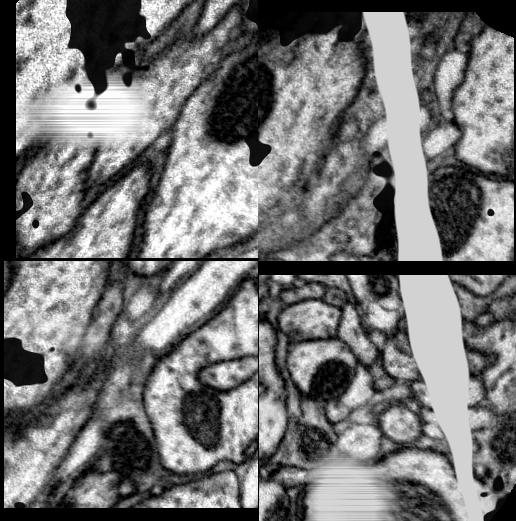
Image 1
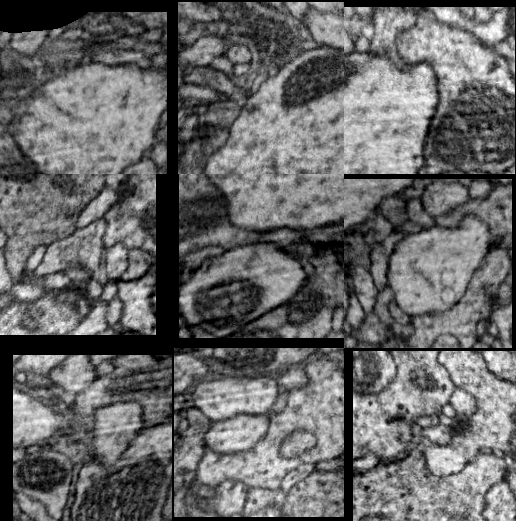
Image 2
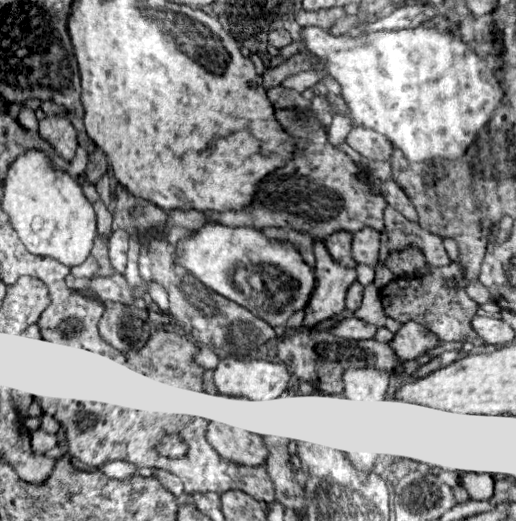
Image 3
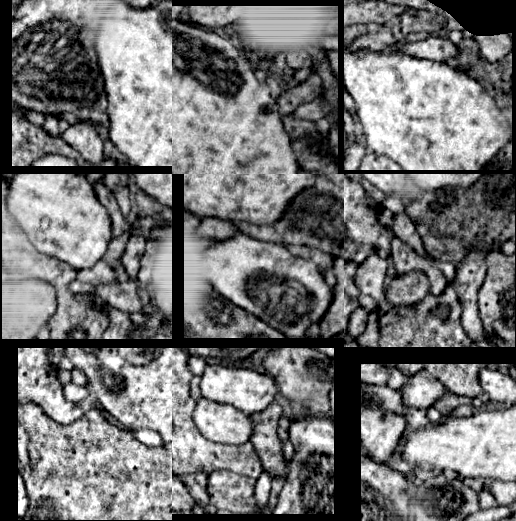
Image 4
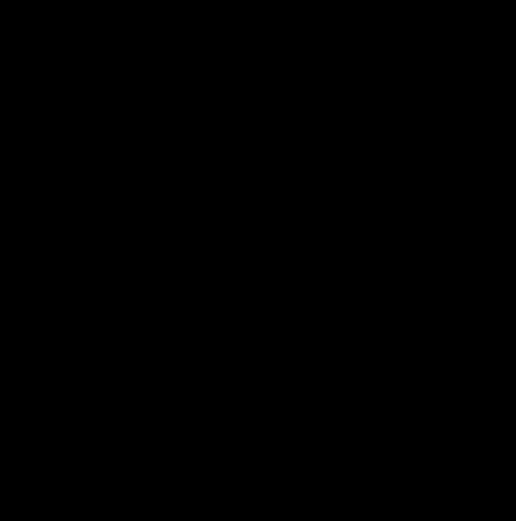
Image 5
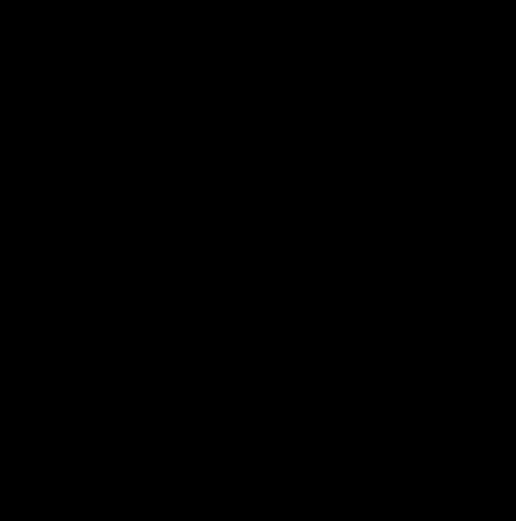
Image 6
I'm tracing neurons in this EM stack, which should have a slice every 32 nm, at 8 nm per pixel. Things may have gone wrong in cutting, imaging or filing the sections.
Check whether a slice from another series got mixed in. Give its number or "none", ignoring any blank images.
1

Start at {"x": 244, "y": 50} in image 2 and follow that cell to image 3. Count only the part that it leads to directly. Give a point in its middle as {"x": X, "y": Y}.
{"x": 280, "y": 38}

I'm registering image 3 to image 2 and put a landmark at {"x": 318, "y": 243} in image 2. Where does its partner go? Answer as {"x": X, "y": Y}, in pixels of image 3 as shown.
{"x": 166, "y": 226}

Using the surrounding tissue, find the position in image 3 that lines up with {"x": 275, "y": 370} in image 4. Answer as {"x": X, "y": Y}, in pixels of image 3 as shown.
{"x": 286, "y": 356}

